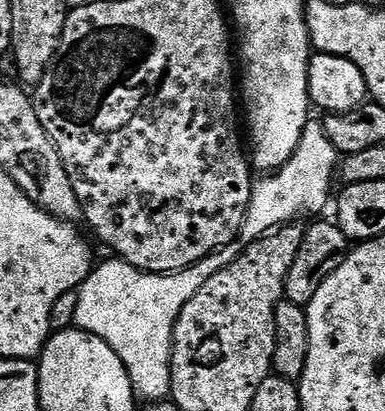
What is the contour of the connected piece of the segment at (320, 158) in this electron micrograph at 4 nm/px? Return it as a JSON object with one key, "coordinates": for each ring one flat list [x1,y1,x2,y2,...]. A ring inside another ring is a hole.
{"coordinates":[[310,121,308,125,303,129,303,137,299,137,299,145,295,149,295,153,291,153,291,161,287,161,287,165,283,165,278,171,274,171,272,173,265,173,260,176,254,182,253,192,251,193,251,201,249,202,249,208,247,209,247,217,245,218,245,223,241,226,241,234,239,236,240,242,242,244,248,245,254,243,256,239,263,239,266,235,277,230,278,227,283,227,289,224,292,224,294,221,300,220,297,219,300,215,313,215,309,217,317,217,321,210,324,209,325,206,330,206,331,203,331,195,329,199,329,190,333,187,333,179,335,183,335,176,339,171,339,156,337,150,335,149,335,145,331,145,331,140,327,138,327,133,325,132,324,122,321,121]]}

